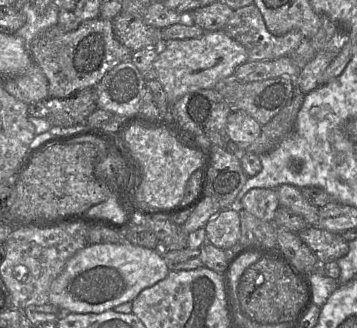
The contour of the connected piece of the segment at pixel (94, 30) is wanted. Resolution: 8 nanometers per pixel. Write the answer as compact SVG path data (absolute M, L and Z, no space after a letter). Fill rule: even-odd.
M98 17L82 22L72 31L65 31L58 24L45 29L32 40L29 53L48 81L48 96L66 98L82 89L94 88L108 71L130 61L133 52L115 37L112 20Z

